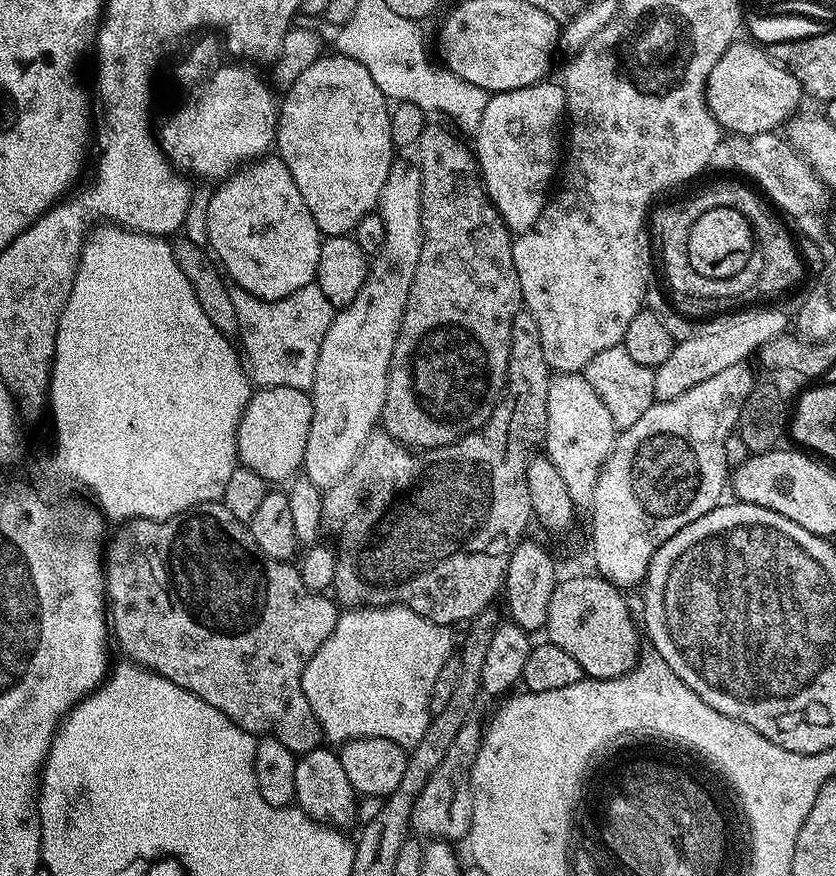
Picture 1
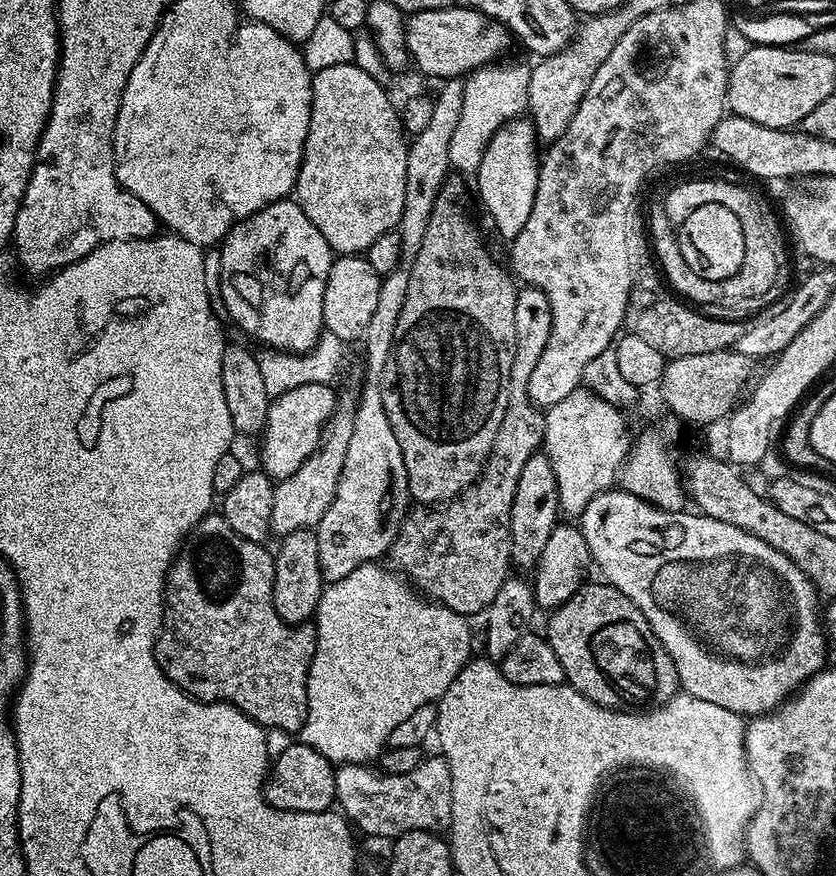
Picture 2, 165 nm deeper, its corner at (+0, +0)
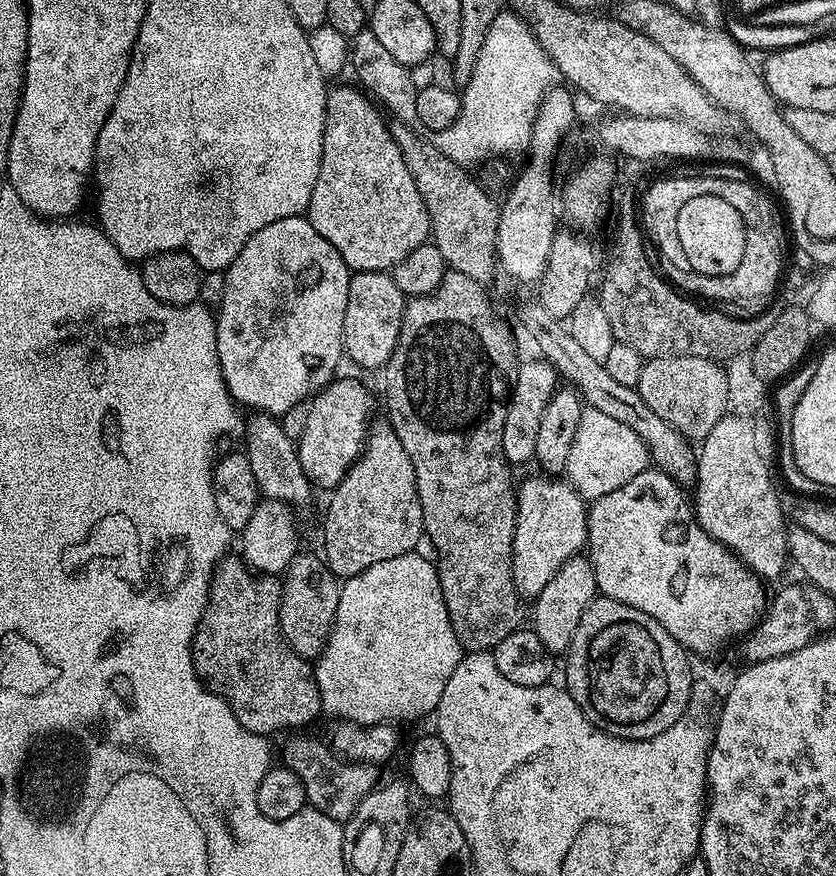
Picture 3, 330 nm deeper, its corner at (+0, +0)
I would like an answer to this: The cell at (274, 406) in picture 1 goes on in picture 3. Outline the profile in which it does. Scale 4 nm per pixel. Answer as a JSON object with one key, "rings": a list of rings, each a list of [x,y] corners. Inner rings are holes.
{"rings":[[[342,376],[333,379],[331,384],[312,397],[306,408],[306,428],[302,430],[296,446],[298,462],[302,462],[306,478],[317,489],[331,490],[342,482],[364,449],[370,421],[373,419],[372,396],[367,386],[360,380]]]}

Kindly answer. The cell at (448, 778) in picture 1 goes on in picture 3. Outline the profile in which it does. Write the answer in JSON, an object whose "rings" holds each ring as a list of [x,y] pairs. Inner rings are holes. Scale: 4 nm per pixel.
{"rings":[[[296,734],[293,740],[284,744],[283,767],[294,770],[298,778],[302,778],[302,786],[306,786],[308,804],[326,814],[330,818],[341,822],[348,820],[354,810],[377,786],[377,765],[358,764],[355,760],[345,760],[336,755],[327,743],[320,740],[311,740],[308,734]]]}

